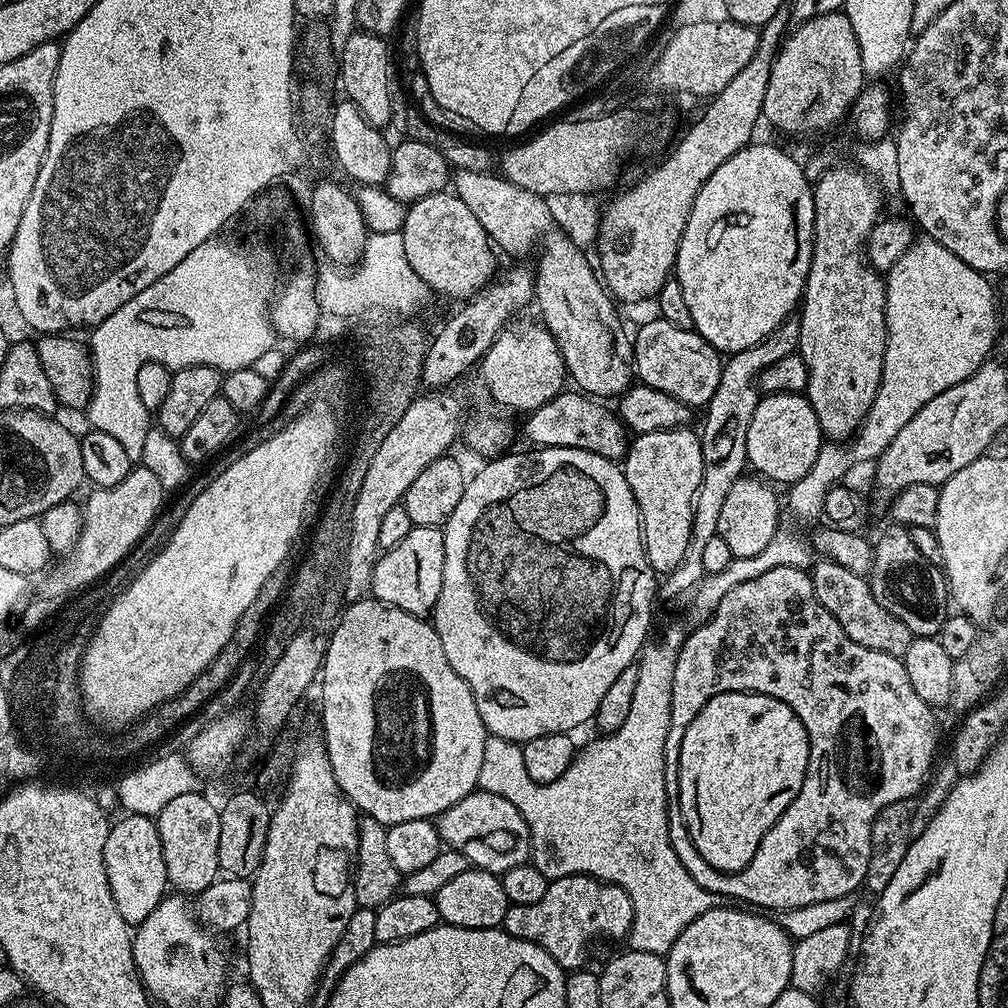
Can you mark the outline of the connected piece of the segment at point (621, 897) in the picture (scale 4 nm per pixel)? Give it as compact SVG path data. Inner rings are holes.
M563 876L549 883L546 894L539 902L509 904L502 925L514 938L534 942L558 966L565 970L585 967L588 947L601 936L604 940L623 941L632 930L632 903L616 884L605 884L593 876Z

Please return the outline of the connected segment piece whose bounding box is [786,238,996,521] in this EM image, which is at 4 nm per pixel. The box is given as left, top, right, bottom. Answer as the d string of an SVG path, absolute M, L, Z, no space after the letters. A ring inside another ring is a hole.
M927 238L913 239L912 245L906 250L906 254L902 254L902 258L898 262L894 262L894 266L886 273L884 289L886 290L886 306L884 313L886 314L886 326L888 327L888 345L886 346L886 354L884 355L884 365L882 366L882 378L878 386L878 394L874 398L874 402L870 406L870 410L866 414L866 418L860 423L860 430L852 437L847 446L841 446L836 442L826 442L820 447L818 458L814 458L814 466L810 466L810 470L806 474L806 478L798 478L798 482L794 482L787 489L788 500L786 496L786 508L793 512L800 520L820 520L824 515L824 503L826 502L826 494L834 487L837 482L848 472L852 460L864 464L875 461L886 450L886 446L890 446L890 442L894 442L894 437L898 434L898 430L902 430L902 426L906 426L906 422L910 422L910 418L914 418L914 414L918 414L918 410L922 410L922 406L926 406L926 402L930 402L930 398L934 398L938 394L942 394L942 390L950 390L958 382L962 382L966 378L973 376L984 361L993 355L992 343L996 340L996 292L992 289L992 284L985 273L974 270L970 266L966 266L966 262L962 262L962 258L957 258L954 254L950 254L950 250L946 250L946 246L942 246L938 242Z

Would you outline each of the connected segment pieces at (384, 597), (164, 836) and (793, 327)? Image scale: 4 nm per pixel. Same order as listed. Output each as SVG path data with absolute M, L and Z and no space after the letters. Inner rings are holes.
M422 526L413 527L398 546L381 551L376 557L374 574L372 575L371 595L384 604L394 606L398 610L406 610L406 614L414 614L421 618L428 618L436 611L438 594L442 590L442 570L446 566L446 542L443 528Z
M203 791L181 794L162 806L155 817L158 838L162 842L162 858L166 858L168 882L180 894L199 894L221 875L218 858L220 809L204 795Z
M796 318L783 320L765 340L750 346L741 352L731 353L723 361L720 370L718 390L714 390L714 398L703 409L704 429L699 429L702 446L702 482L698 486L698 494L694 502L694 522L690 534L690 546L686 546L686 558L678 562L672 572L663 577L658 592L661 597L676 600L679 596L687 597L696 585L704 579L706 573L702 566L702 549L710 538L714 538L718 530L718 518L722 514L722 506L726 503L726 494L730 494L730 486L745 475L749 467L746 454L746 430L750 430L750 418L754 418L754 410L762 395L758 381L762 370L780 359L793 355L800 346L800 321Z

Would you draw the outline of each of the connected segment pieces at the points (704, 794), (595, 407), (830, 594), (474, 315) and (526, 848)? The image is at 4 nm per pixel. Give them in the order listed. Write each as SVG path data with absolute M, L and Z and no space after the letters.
M727 692L718 694L702 706L698 718L686 726L686 734L678 742L680 748L680 765L676 768L676 784L674 780L674 792L680 795L680 816L684 819L684 828L692 839L698 855L704 859L703 863L710 868L716 868L725 874L729 872L741 872L746 865L754 858L762 838L766 838L766 830L778 822L778 818L794 802L798 790L802 790L802 782L806 778L806 766L808 765L808 735L794 710L785 700L779 700L773 696L763 696L757 692Z
M579 390L559 392L550 402L538 406L527 413L528 420L522 424L522 436L529 440L529 445L536 448L577 448L604 456L608 460L619 461L628 451L630 433L621 422L619 415L608 408L603 408L599 399Z
M823 558L811 565L810 575L818 602L822 602L822 606L826 606L834 618L838 618L842 630L851 640L870 650L882 650L882 654L904 657L914 638L912 631L898 618L894 618L894 614L887 612L878 598L872 596L872 588L867 579L858 578L850 570L838 566L838 562Z
M516 266L493 279L483 291L476 293L471 300L465 301L461 308L431 339L427 356L423 364L421 384L425 391L433 391L443 387L446 372L450 379L460 377L472 369L483 359L490 346L511 321L510 316L535 299L535 277L531 269Z
M471 792L438 817L440 839L468 859L467 863L484 872L502 874L519 864L529 863L532 855L530 830L514 802L489 792Z

